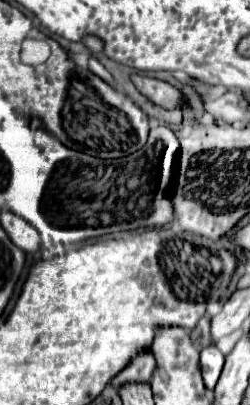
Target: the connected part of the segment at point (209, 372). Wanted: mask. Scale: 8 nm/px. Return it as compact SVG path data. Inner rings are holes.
M210 345L210 347L202 349L200 367L202 367L202 377L204 377L204 383L206 383L208 389L214 389L214 385L216 385L216 381L220 377L222 365L224 365L224 355L220 353L218 347Z

